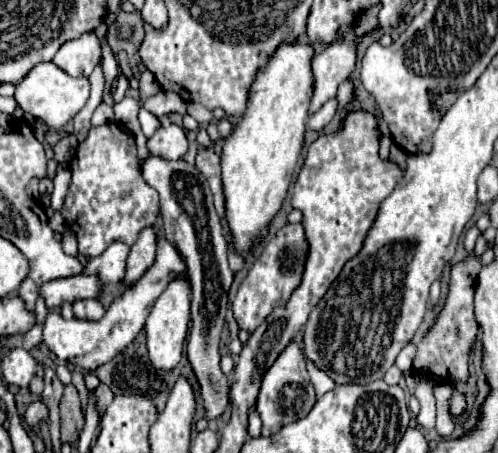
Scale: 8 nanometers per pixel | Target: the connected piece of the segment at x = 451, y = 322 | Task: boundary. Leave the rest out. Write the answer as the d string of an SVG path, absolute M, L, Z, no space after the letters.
M472 252L450 270L450 286L448 286L448 298L442 308L442 312L436 316L436 322L426 332L426 336L416 346L414 356L414 370L424 372L428 378L440 380L440 382L466 382L468 372L468 354L474 348L476 334L478 334L478 322L474 318L474 278L478 276L482 264L480 258Z

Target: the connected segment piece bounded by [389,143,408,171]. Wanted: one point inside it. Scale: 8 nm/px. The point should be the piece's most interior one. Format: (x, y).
(397, 155)

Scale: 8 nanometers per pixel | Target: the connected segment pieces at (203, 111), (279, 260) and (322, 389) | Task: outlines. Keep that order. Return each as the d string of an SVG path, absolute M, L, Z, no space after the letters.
M190 102L190 104L188 104L188 114L190 114L200 126L206 126L206 124L212 122L212 112L210 112L208 108L204 108L202 104Z
M286 224L268 240L262 254L256 258L248 276L240 284L238 294L232 302L234 318L242 330L252 334L276 306L284 306L288 302L290 294L300 286L306 256L308 256L308 242L302 224Z
M308 362L308 374L310 374L310 382L314 384L314 390L316 390L316 396L324 396L326 392L330 392L336 384L330 380L328 374L320 372L312 362Z

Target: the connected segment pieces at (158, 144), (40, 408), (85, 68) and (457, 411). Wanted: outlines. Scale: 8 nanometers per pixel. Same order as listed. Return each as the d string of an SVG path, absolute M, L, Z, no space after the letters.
M170 124L162 126L160 132L156 132L152 138L148 138L148 150L150 154L162 156L166 160L180 160L188 150L188 140L182 126Z
M38 400L38 402L32 402L30 406L28 406L28 410L26 410L26 414L24 414L24 420L26 420L26 424L30 426L30 428L34 428L34 430L38 430L38 422L40 420L46 420L48 418L48 408Z
M86 32L80 38L64 42L52 62L70 76L90 76L100 62L100 44L96 34Z
M454 392L452 396L450 396L450 402L448 402L448 412L450 412L450 416L452 418L460 418L462 414L464 414L464 410L466 410L466 398L464 398L464 394L462 392Z

